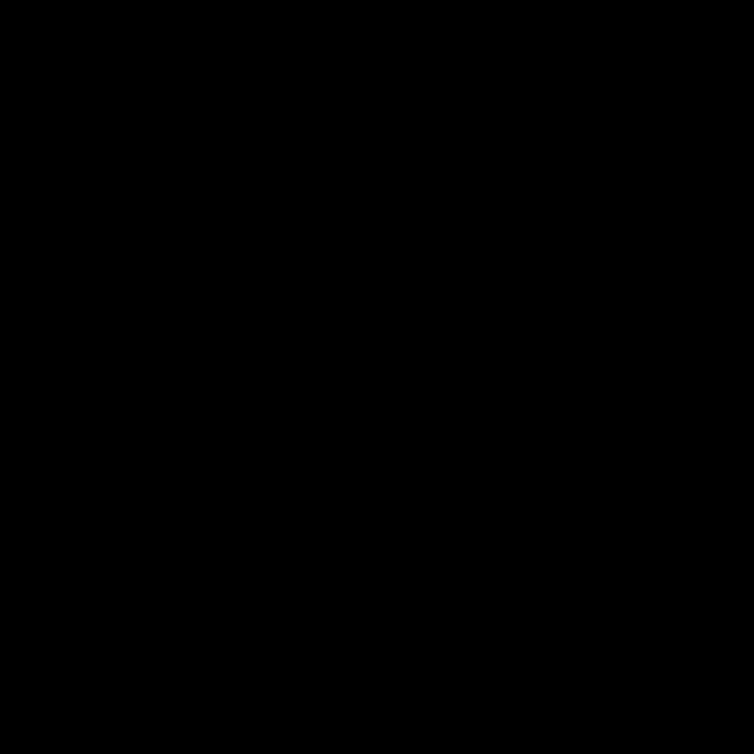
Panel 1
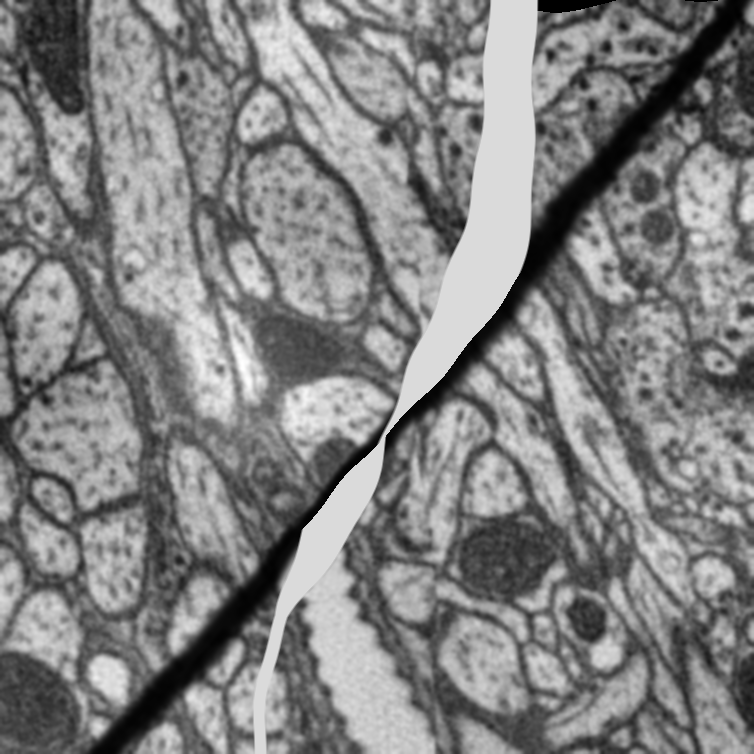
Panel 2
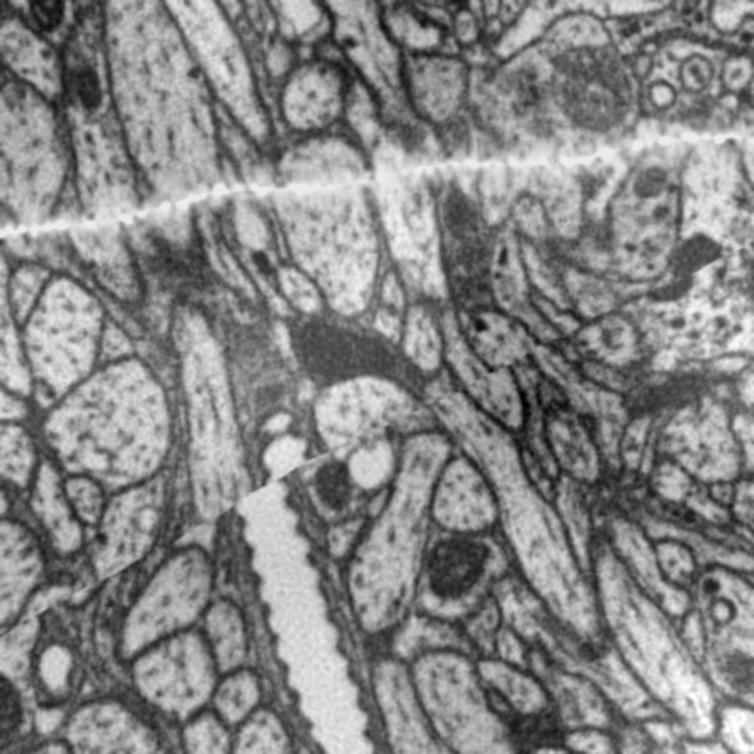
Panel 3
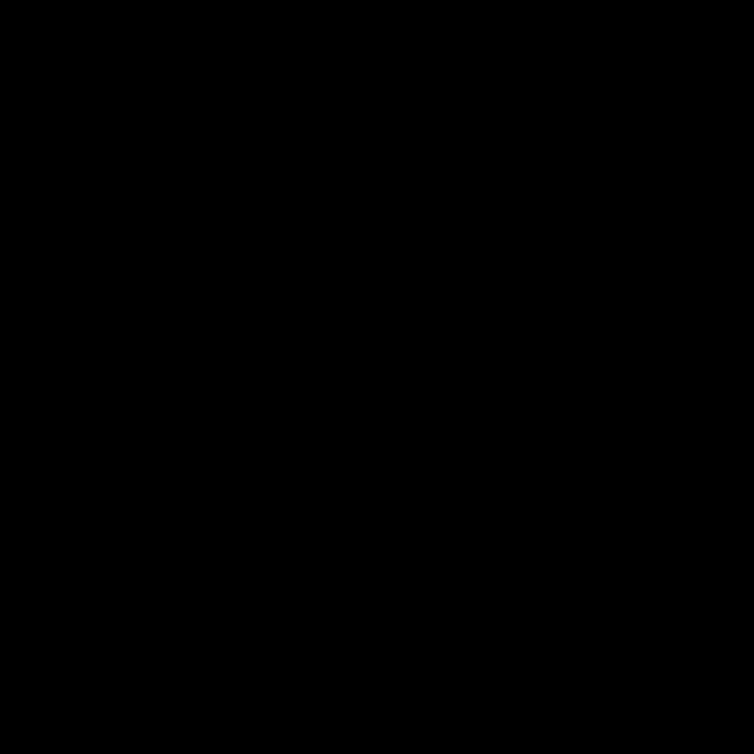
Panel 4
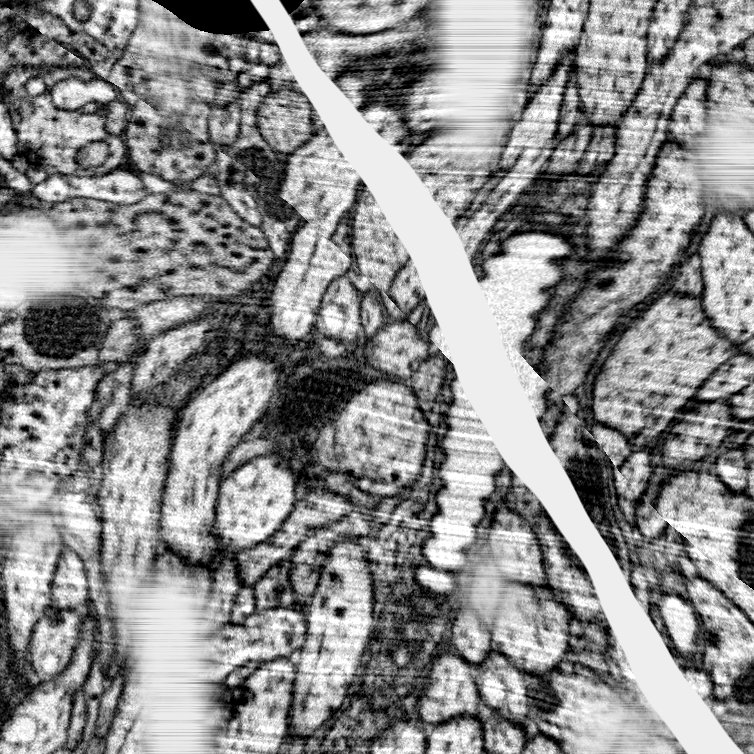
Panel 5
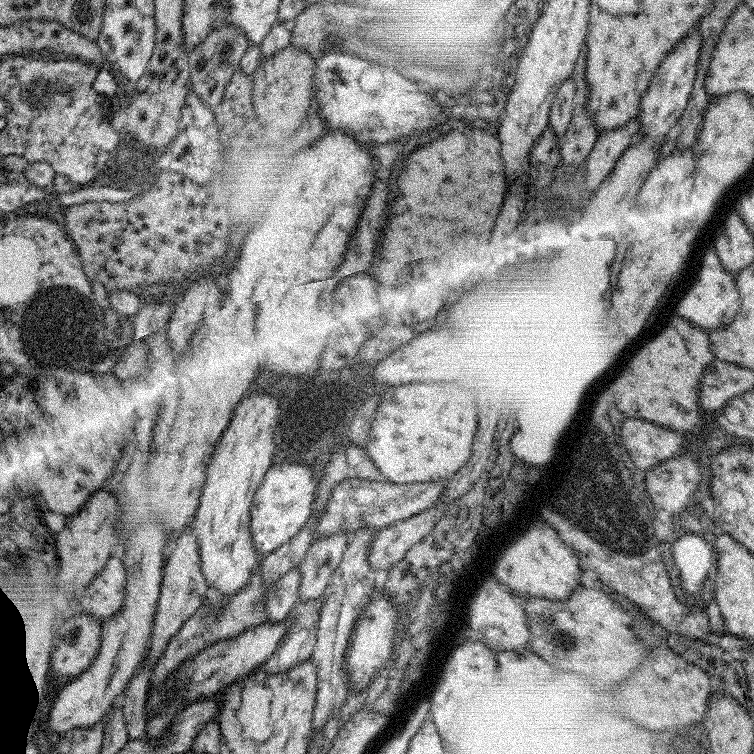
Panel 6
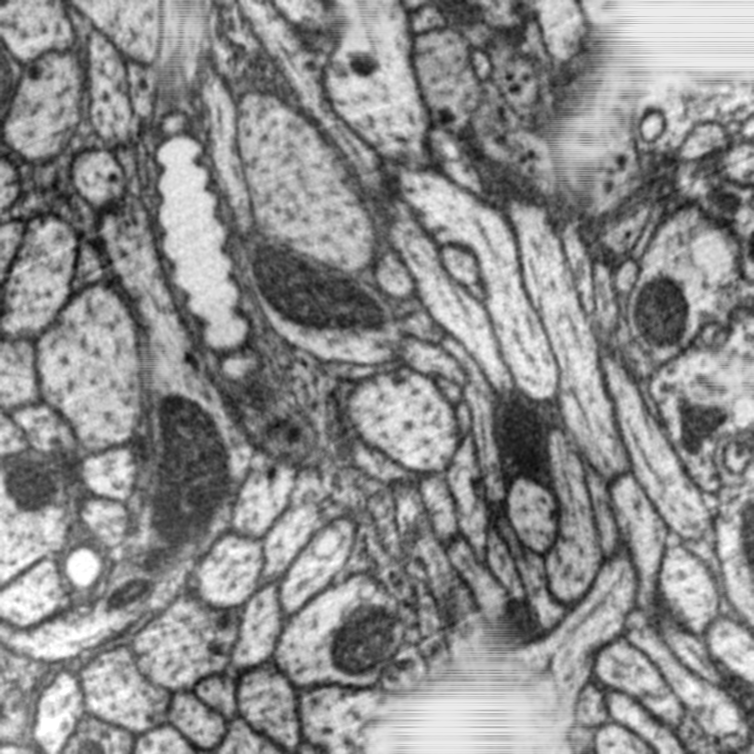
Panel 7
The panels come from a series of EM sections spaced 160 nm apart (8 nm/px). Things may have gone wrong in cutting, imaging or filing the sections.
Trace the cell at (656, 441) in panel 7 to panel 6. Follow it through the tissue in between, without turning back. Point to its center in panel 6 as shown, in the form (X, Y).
(90, 540)

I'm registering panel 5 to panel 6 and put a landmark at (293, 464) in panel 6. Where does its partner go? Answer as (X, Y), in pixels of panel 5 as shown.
(259, 469)

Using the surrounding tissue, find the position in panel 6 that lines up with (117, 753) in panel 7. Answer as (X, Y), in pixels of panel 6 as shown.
(660, 743)

